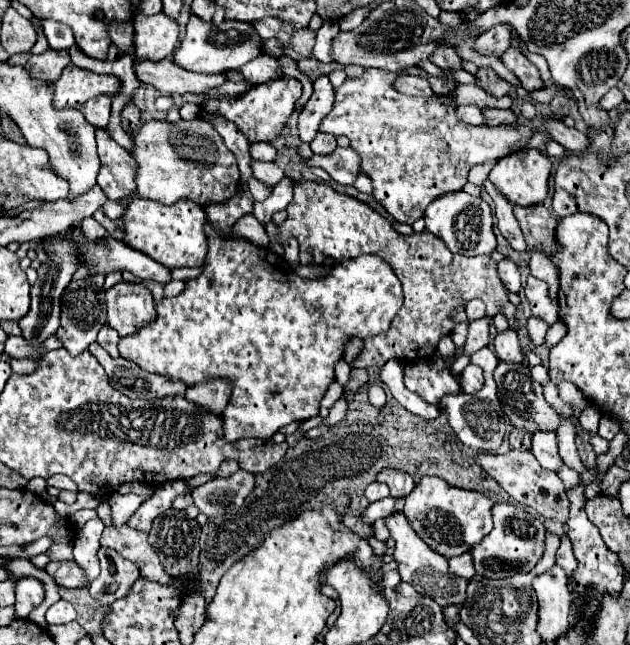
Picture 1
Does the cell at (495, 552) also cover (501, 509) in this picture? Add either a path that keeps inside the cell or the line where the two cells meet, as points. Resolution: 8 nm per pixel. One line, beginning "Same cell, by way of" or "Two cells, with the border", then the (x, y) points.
Same cell, by way of (496, 541)

